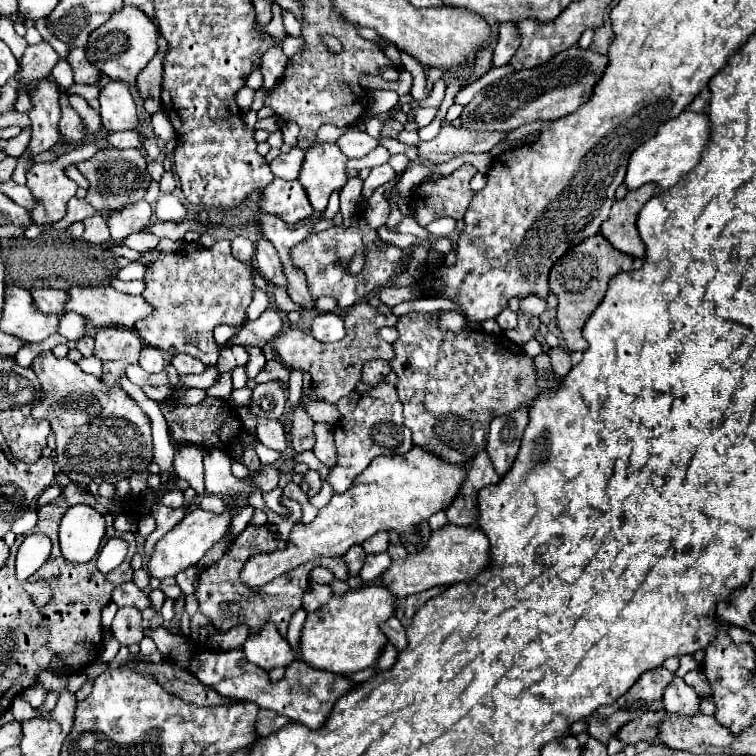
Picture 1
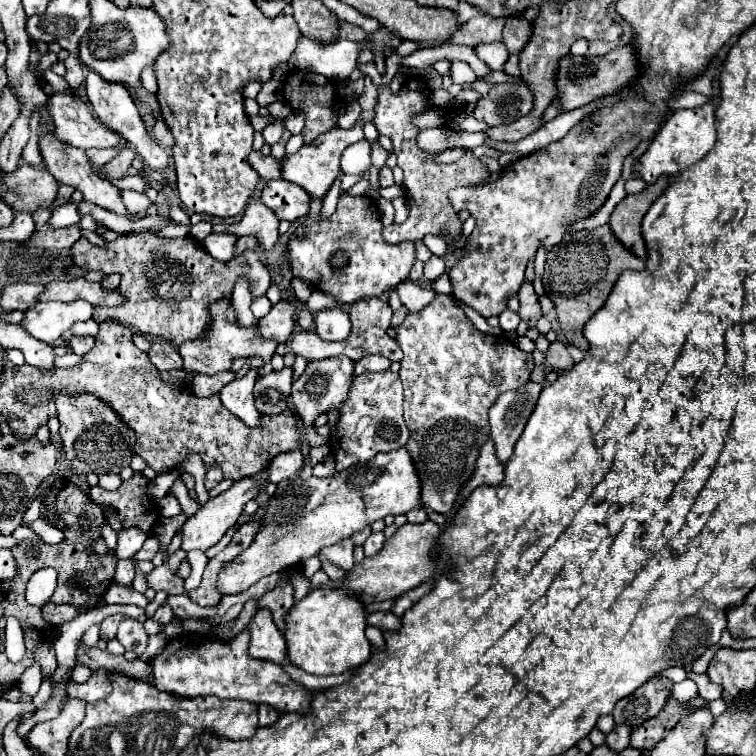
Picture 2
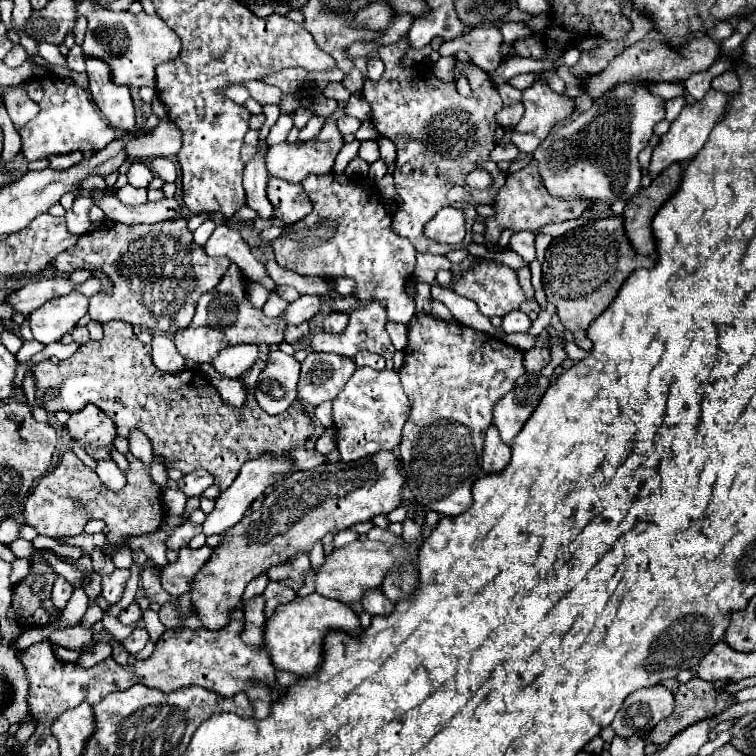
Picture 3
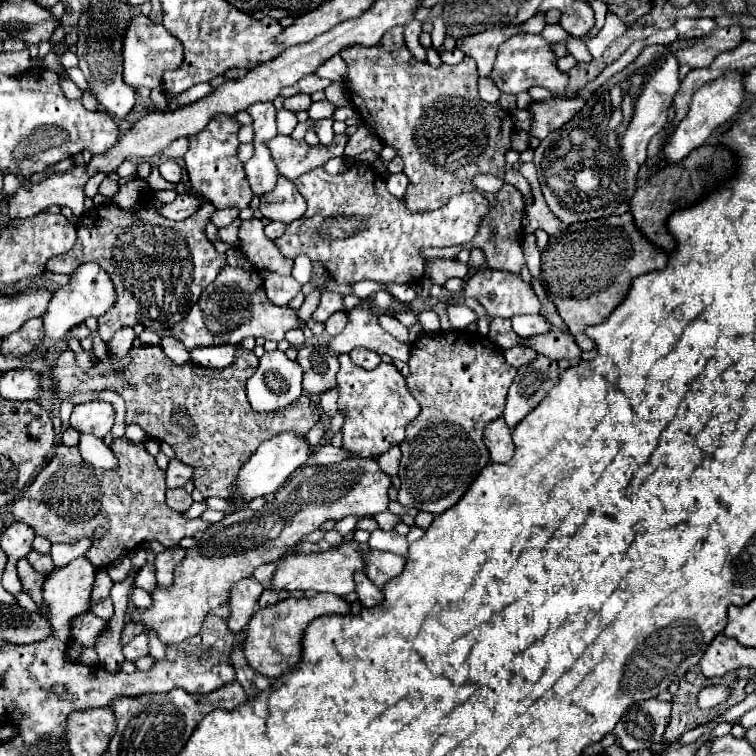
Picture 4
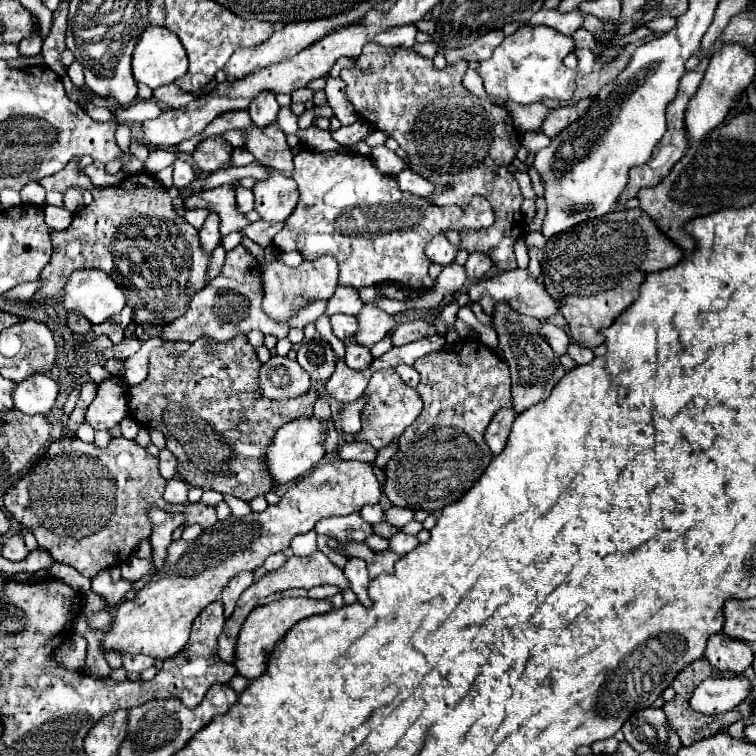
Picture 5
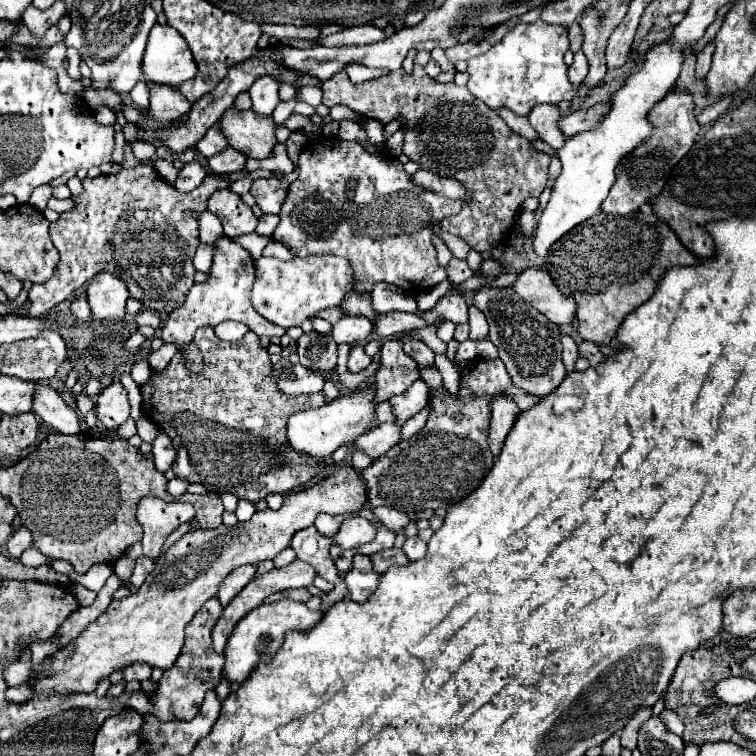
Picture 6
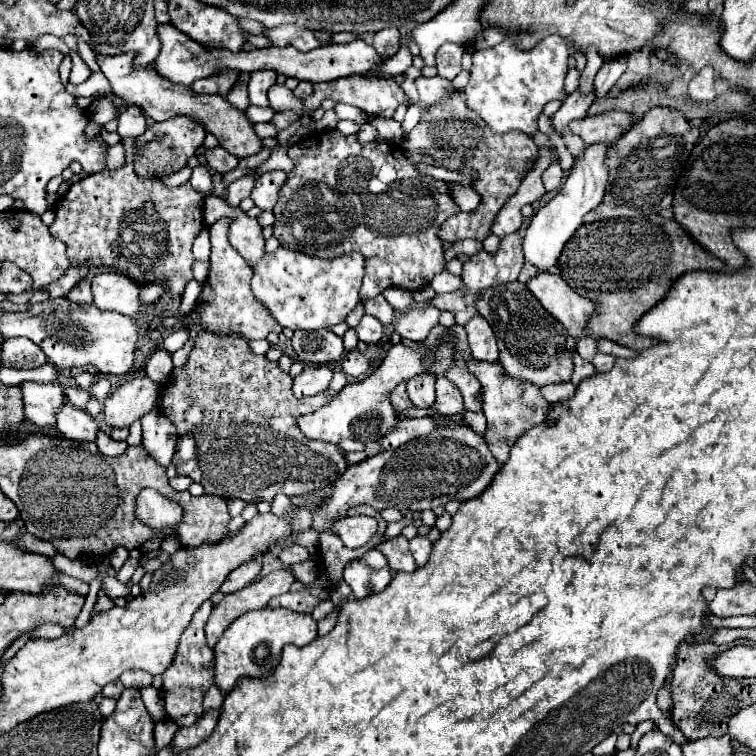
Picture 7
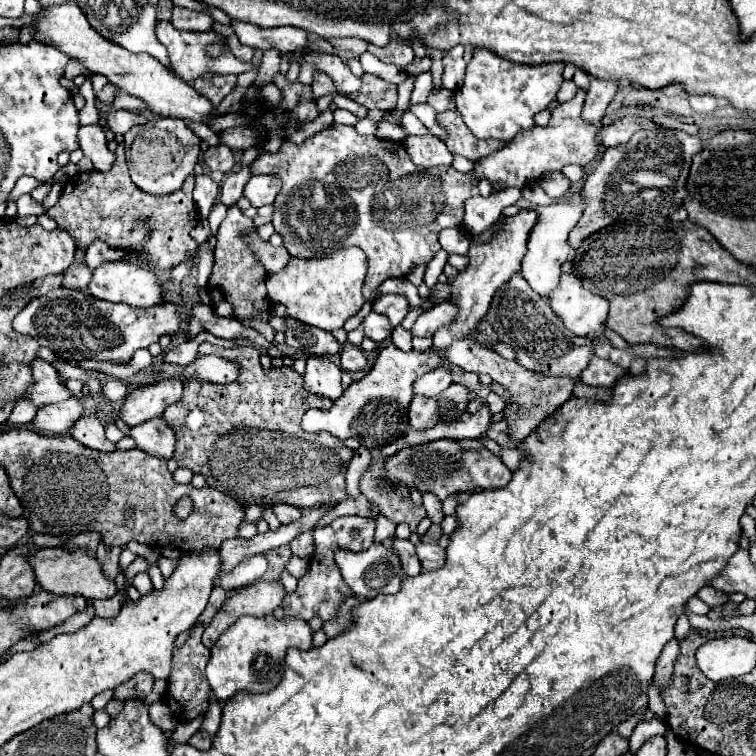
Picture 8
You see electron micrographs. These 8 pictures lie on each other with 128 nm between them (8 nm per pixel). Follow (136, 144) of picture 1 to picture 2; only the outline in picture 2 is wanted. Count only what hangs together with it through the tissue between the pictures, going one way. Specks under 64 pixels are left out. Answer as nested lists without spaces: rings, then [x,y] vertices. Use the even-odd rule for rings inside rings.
[[[72,90],[60,92],[60,94],[50,94],[46,114],[52,122],[52,132],[60,140],[64,140],[76,148],[82,148],[82,150],[86,150],[86,148],[110,148],[110,146],[120,146],[124,142],[120,134],[98,124],[94,114],[92,114],[92,106],[88,102],[84,102],[78,94],[72,94]]]

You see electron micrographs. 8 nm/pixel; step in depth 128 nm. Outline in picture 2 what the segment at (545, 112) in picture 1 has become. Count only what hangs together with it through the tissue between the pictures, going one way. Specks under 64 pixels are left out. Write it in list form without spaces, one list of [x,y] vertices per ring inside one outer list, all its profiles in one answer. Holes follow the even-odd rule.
[[[614,48],[612,52],[604,54],[604,56],[572,56],[566,54],[560,64],[558,64],[558,72],[556,72],[556,88],[558,88],[558,100],[562,110],[576,110],[580,106],[586,106],[602,96],[614,94],[620,88],[628,86],[632,78],[638,76],[638,60],[634,54],[634,48]],[[526,82],[494,84],[488,96],[480,98],[472,116],[488,126],[510,124],[534,108],[534,94]]]

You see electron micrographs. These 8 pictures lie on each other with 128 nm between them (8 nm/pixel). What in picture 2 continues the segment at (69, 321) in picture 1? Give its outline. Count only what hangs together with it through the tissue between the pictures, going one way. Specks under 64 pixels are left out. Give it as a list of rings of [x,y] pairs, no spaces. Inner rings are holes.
[[[88,320],[88,322],[74,322],[74,326],[70,328],[72,336],[96,336],[98,332],[98,322]]]

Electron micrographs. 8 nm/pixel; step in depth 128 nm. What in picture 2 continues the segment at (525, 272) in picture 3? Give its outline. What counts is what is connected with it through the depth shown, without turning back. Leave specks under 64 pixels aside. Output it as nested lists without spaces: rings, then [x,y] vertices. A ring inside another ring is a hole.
[[[524,282],[522,288],[520,288],[520,310],[518,310],[518,316],[522,320],[528,320],[528,318],[538,318],[540,316],[540,305],[538,302],[538,296],[532,288],[532,284]]]

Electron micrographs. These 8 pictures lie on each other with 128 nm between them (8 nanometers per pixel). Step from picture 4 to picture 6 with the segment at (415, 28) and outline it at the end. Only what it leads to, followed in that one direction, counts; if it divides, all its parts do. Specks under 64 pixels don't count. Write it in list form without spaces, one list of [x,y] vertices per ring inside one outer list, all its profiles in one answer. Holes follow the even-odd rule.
[[[354,26],[354,28],[346,28],[338,34],[332,34],[324,40],[320,40],[318,44],[322,46],[366,46],[366,44],[374,44],[386,40],[386,34],[382,28],[376,26]]]

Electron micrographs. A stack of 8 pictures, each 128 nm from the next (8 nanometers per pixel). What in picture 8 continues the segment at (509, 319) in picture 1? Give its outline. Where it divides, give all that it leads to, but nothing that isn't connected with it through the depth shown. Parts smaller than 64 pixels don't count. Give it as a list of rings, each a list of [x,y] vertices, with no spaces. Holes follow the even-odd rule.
[[[592,358],[590,364],[584,368],[584,372],[580,374],[580,382],[588,384],[588,386],[612,386],[622,374],[626,374],[626,370],[616,368],[616,364],[612,364],[610,360],[602,360],[602,358]]]

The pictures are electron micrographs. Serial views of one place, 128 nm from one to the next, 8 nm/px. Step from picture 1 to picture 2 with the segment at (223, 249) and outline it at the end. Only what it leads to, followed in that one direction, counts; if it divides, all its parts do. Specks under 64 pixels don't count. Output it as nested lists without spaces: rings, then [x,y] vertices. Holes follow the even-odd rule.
[[[156,232],[124,234],[108,242],[106,248],[96,248],[86,238],[80,238],[72,248],[72,256],[80,268],[122,274],[120,292],[128,296],[128,304],[124,304],[124,308],[94,308],[92,318],[96,322],[112,318],[132,326],[136,334],[148,336],[150,340],[166,340],[176,348],[186,340],[206,338],[206,330],[212,324],[210,306],[230,298],[238,278],[244,276],[250,280],[252,296],[264,296],[272,282],[270,270],[254,250],[246,250],[234,260],[220,262],[212,258],[196,238],[168,240],[158,238]]]

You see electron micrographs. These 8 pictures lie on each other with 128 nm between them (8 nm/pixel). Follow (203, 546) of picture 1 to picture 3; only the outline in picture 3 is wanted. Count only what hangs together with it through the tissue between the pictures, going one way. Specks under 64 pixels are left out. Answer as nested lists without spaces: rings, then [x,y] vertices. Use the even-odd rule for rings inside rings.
[[[286,454],[282,456],[262,456],[258,460],[252,460],[252,462],[246,462],[240,470],[240,474],[236,476],[236,480],[216,498],[216,506],[214,510],[206,516],[202,528],[204,528],[204,534],[206,536],[212,536],[212,534],[220,534],[228,528],[232,528],[242,516],[244,512],[250,508],[250,504],[260,496],[264,494],[264,490],[268,486],[272,486],[280,476],[284,476],[288,470],[290,470],[290,460],[286,458]]]

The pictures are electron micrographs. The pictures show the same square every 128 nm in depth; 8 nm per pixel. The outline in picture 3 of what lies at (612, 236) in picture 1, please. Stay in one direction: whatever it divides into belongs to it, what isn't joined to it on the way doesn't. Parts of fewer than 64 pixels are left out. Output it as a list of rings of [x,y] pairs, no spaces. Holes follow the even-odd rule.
[[[674,164],[658,174],[656,180],[644,190],[638,190],[636,196],[632,196],[622,212],[624,218],[624,230],[632,244],[632,248],[638,254],[654,256],[654,236],[650,230],[650,222],[658,208],[676,192],[680,184],[680,164]]]

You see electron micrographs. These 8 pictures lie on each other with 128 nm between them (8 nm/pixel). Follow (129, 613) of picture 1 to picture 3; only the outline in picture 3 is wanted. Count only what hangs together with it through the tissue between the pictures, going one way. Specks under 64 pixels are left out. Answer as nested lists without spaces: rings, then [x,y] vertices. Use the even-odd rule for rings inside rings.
[[[136,628],[122,644],[124,644],[124,648],[126,648],[130,654],[136,654],[136,652],[140,652],[140,650],[146,646],[148,640],[150,640],[150,638],[148,638],[148,630],[146,630],[146,628]]]

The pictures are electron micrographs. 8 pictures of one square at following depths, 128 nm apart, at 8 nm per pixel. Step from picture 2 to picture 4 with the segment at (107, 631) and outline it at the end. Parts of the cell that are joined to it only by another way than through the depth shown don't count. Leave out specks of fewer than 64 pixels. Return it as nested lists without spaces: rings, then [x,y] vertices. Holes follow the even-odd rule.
[[[130,620],[130,622],[126,622],[126,626],[124,626],[124,630],[122,630],[122,644],[126,644],[126,640],[132,640],[136,634],[140,634],[140,632],[144,632],[144,626],[140,624],[140,622],[136,622],[136,620]]]

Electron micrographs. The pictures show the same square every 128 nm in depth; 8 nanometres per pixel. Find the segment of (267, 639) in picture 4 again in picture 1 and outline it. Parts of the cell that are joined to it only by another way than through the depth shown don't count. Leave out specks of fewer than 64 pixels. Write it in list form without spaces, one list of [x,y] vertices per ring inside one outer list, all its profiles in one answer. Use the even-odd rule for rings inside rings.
[[[382,584],[362,586],[360,590],[348,590],[344,596],[332,596],[322,608],[308,614],[300,650],[306,664],[318,670],[350,676],[364,668],[370,668],[380,658],[384,646],[388,644],[386,634],[380,630],[380,624],[392,618],[396,612],[396,596]]]

